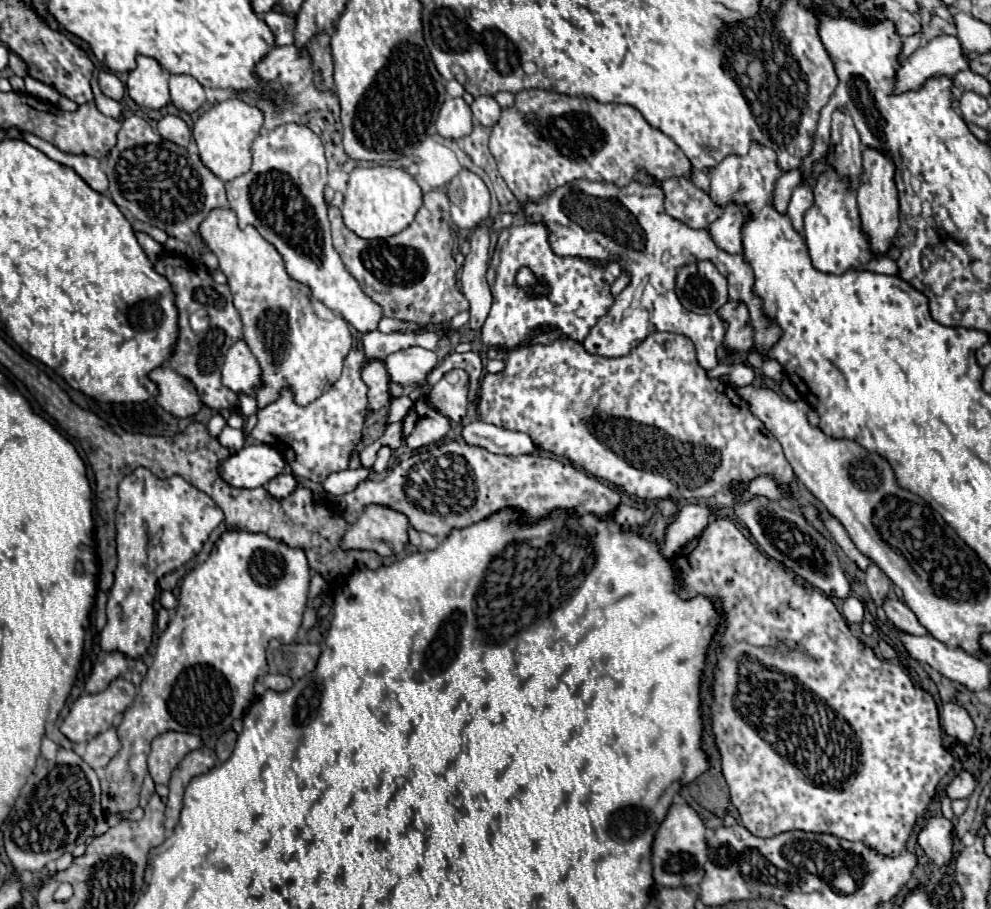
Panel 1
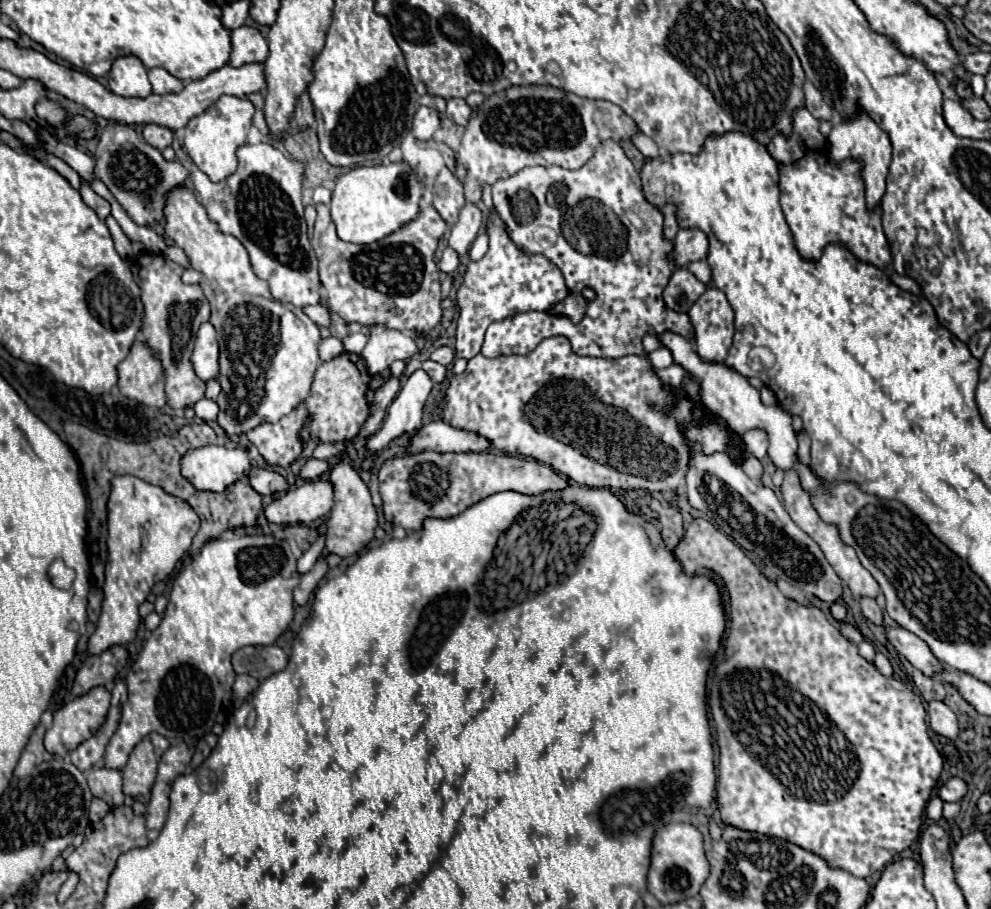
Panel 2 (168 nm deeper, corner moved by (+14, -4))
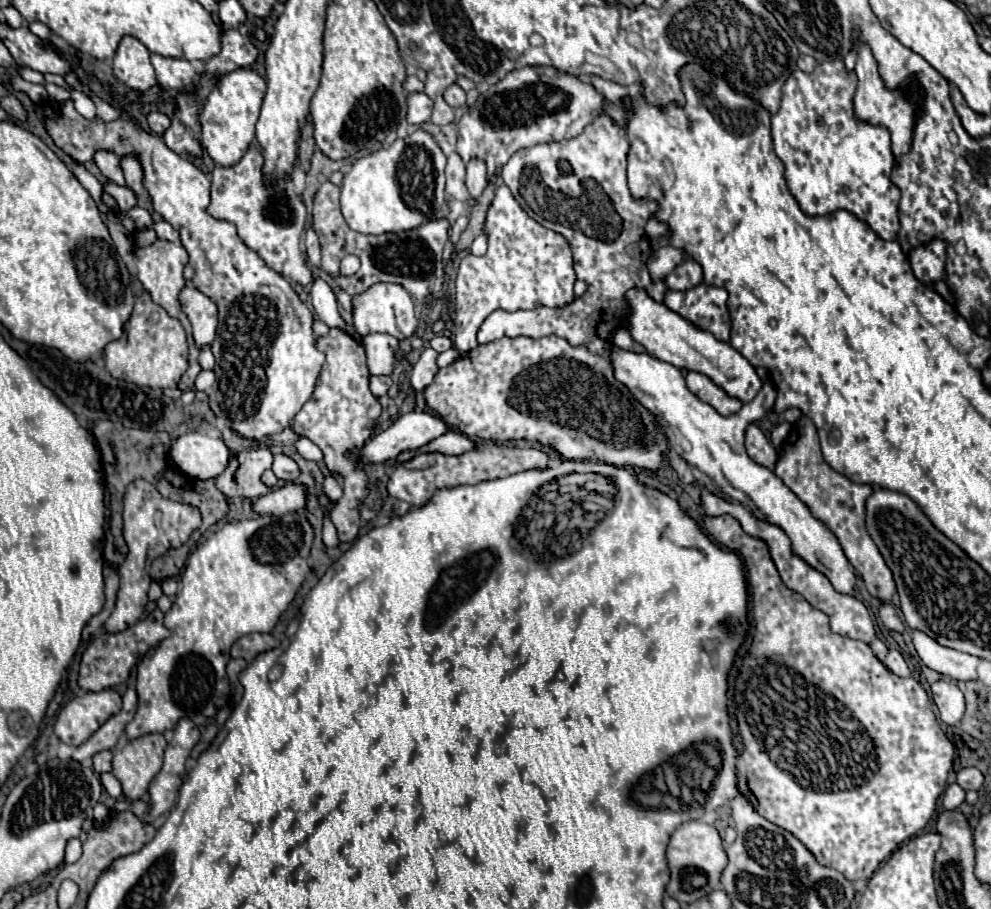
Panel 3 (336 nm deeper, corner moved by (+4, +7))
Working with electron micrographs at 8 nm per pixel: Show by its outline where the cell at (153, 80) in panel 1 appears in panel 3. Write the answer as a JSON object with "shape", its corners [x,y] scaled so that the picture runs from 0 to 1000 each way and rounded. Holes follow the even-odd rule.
{"shape":[[[125,40],[115,59],[115,84],[133,99],[149,99],[157,92],[157,79],[151,70],[151,55],[135,40]]]}

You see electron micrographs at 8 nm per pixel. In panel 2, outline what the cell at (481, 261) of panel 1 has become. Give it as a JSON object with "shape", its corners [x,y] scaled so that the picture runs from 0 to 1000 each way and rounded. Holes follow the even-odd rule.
{"shape":[[[470,223],[464,232],[462,245],[456,250],[454,254],[454,263],[452,270],[462,278],[462,281],[470,281],[476,265],[480,263],[482,254],[486,248],[486,234],[478,223]]]}

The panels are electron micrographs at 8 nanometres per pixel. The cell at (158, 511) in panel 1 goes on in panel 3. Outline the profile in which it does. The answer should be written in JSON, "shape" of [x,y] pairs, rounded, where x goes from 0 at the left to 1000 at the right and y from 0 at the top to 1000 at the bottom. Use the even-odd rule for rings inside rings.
{"shape":[[[143,526],[129,532],[125,543],[123,570],[125,570],[125,593],[129,601],[129,608],[125,618],[119,624],[121,644],[115,673],[105,686],[105,693],[111,697],[123,695],[141,682],[150,661],[147,651],[151,647],[151,634],[147,629],[147,623],[151,623],[159,612],[168,609],[170,605],[182,603],[192,592],[192,587],[204,576],[204,568],[198,557],[165,548],[157,539],[157,535],[153,535]]]}

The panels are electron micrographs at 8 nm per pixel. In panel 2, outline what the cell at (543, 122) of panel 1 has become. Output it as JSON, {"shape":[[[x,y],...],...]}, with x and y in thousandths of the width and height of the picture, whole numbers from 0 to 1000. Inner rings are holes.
{"shape":[[[521,94],[501,105],[488,109],[484,118],[476,122],[470,144],[464,155],[464,166],[460,179],[468,184],[468,195],[464,197],[468,206],[470,221],[484,223],[486,204],[498,204],[503,197],[515,195],[533,182],[565,182],[571,186],[585,186],[601,166],[603,157],[609,153],[636,153],[642,146],[642,135],[620,113],[589,109],[581,102],[573,102],[555,94]]]}

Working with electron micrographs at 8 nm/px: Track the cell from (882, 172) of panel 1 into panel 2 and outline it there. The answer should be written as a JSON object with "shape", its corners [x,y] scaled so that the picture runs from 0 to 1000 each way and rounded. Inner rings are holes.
{"shape":[[[866,122],[864,129],[852,131],[850,135],[844,135],[840,140],[840,144],[836,149],[836,162],[838,162],[838,171],[842,177],[850,177],[854,173],[870,175],[870,179],[872,179],[870,197],[874,201],[874,221],[876,221],[876,228],[884,228],[892,215],[894,193],[896,193],[898,177],[900,177],[900,160],[898,160],[896,149],[886,140],[886,135],[882,131],[872,127],[872,122]]]}

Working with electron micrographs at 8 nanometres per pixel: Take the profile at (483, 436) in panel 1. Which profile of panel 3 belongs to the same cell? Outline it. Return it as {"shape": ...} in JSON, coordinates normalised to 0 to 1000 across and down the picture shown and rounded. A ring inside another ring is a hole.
{"shape":[[[418,451],[414,455],[406,455],[392,473],[373,482],[365,493],[365,510],[381,510],[400,504],[410,495],[422,495],[430,491],[434,484],[450,477],[454,466],[438,453]]]}

